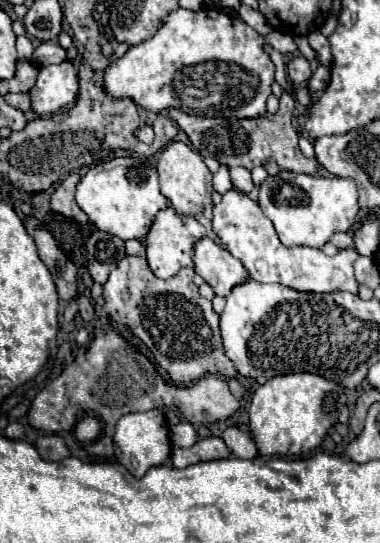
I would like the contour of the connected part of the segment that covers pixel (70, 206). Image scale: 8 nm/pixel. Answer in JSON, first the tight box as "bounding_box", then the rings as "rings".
{"bounding_box":[51,174,89,224],"rings":[[[69,174],[55,190],[55,194],[51,196],[51,208],[79,224],[87,224],[89,218],[87,214],[77,206],[75,202],[75,188],[77,188],[77,182],[81,180],[79,174]]]}

